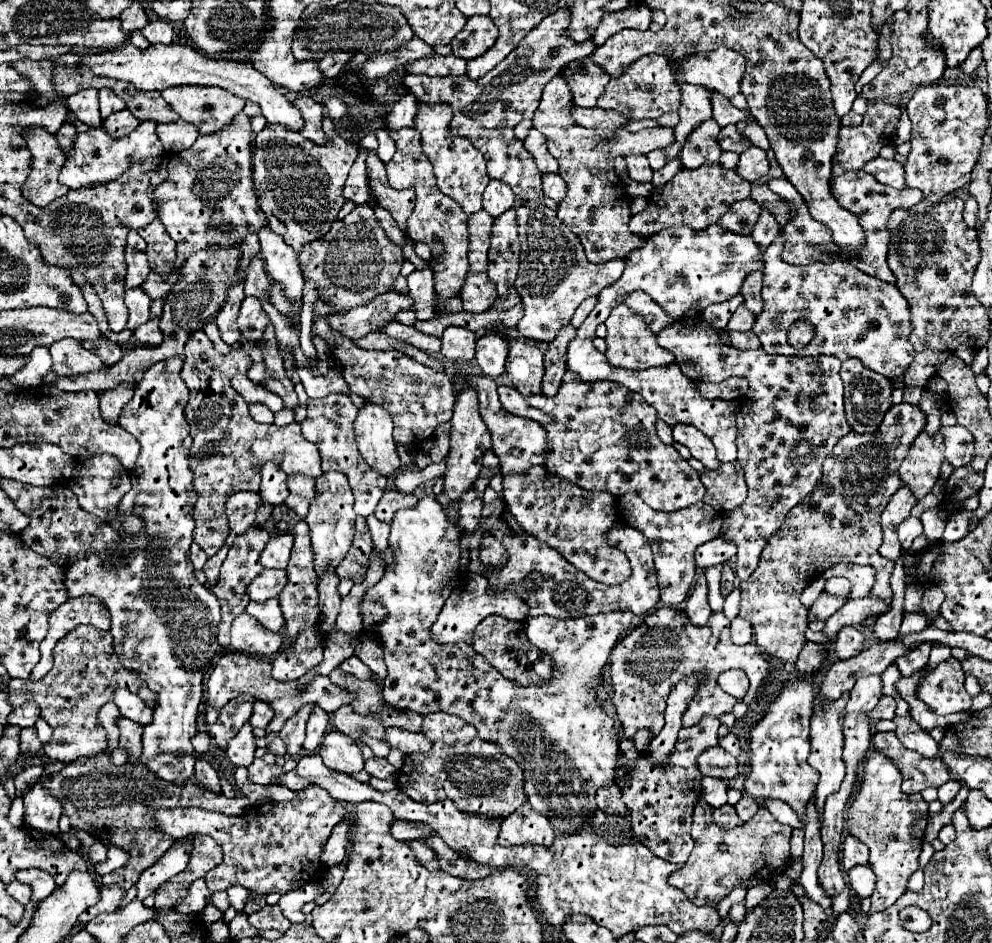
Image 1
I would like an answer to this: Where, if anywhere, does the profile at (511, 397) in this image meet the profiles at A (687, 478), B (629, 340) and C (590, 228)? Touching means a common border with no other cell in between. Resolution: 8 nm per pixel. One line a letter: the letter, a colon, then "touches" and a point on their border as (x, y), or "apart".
A: touches (543, 411)
B: apart
C: apart

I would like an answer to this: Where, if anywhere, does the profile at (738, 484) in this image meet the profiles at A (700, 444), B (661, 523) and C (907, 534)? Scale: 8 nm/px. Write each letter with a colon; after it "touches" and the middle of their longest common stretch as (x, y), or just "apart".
A: touches (713, 469)
B: touches (712, 507)
C: apart

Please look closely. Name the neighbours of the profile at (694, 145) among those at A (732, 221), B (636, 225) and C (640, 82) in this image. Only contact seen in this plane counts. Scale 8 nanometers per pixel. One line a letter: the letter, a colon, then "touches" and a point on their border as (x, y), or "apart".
A: apart
B: touches (699, 166)
C: apart

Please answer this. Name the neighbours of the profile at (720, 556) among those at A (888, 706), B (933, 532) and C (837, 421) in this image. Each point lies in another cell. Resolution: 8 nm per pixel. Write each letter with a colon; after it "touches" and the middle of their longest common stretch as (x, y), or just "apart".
A: apart
B: apart
C: touches (730, 542)

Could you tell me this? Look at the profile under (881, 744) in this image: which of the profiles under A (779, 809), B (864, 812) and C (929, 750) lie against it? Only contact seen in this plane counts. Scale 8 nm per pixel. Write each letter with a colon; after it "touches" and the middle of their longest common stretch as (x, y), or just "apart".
A: apart
B: touches (898, 770)
C: touches (908, 748)

